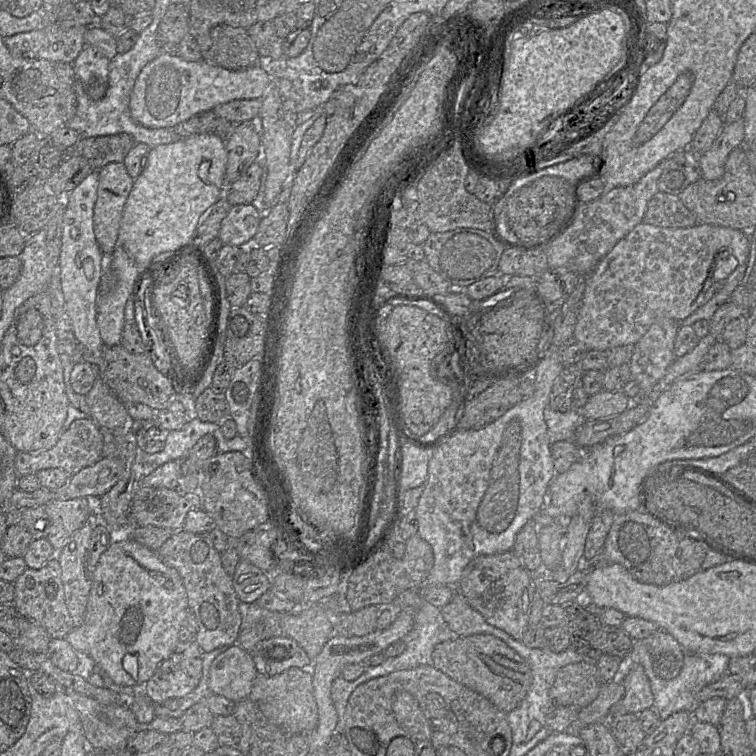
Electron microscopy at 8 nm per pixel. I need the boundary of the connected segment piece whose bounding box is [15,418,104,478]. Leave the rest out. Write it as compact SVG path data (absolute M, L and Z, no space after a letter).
M91 418L78 419L71 423L70 427L61 433L57 443L49 450L26 453L17 452L15 457L15 471L18 478L29 474L36 474L40 470L57 468L63 469L70 475L74 475L83 468L94 465L102 457L104 447L103 433Z

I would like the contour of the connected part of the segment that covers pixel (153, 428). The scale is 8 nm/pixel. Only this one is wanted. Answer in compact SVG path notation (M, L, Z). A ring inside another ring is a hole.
M156 414L154 419L131 420L129 423L129 434L134 436L136 455L137 449L147 454L160 452L168 432L156 420Z

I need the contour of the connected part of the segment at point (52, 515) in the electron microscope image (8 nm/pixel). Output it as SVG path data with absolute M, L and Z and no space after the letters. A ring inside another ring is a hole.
M86 497L55 500L44 509L50 521L47 539L55 551L60 551L75 531L90 522L90 502Z

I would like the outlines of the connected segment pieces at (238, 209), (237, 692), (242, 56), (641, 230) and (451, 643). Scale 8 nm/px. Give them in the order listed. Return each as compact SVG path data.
M252 204L233 205L221 223L218 238L224 245L249 247L261 219L262 213Z
M235 643L213 660L209 691L237 703L249 698L257 674L251 654Z
M217 25L195 39L202 59L211 65L242 70L259 62L259 53L245 28Z
M641 222L622 238L613 249L598 262L591 273L585 277L582 307L578 314L573 339L584 344L588 350L610 350L619 346L634 345L658 319L670 318L674 321L681 322L700 306L704 305L709 298L717 292L717 283L726 279L739 264L744 264L749 257L749 253L750 242L748 233L745 231L704 223L697 223L692 227L686 228L668 228Z
M490 634L455 637L439 643L432 652L432 666L484 696L504 713L519 706L532 682L527 662L505 642Z

